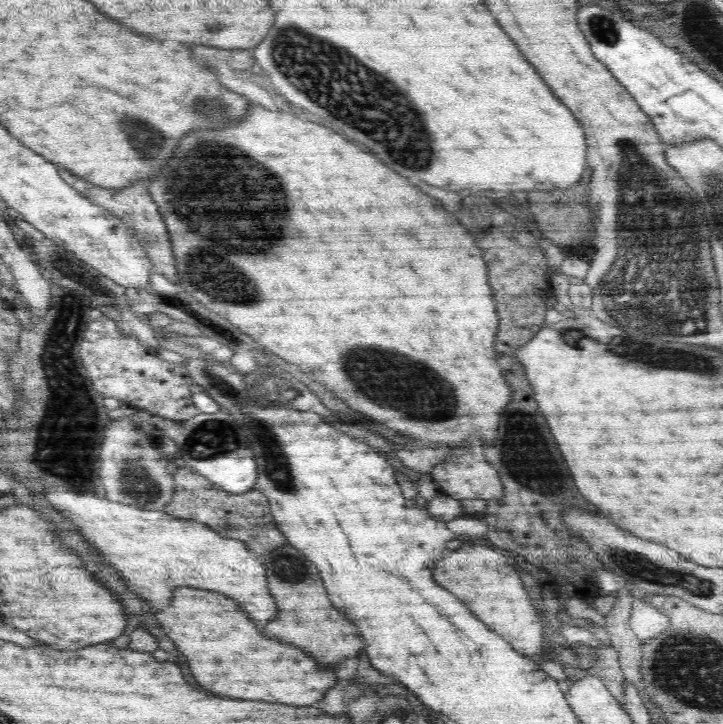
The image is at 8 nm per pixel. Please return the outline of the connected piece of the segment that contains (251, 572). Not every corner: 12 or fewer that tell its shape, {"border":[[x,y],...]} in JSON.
{"border":[[56,484],[48,501],[138,597],[226,595],[279,614],[243,542]]}

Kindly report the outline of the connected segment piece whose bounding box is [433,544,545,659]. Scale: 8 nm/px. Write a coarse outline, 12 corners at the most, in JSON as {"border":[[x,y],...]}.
{"border":[[503,551],[442,552],[436,583],[539,659],[545,624]]}

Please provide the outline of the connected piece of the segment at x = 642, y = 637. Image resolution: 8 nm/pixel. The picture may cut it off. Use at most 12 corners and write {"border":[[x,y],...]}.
{"border":[[633,602],[629,625],[642,644],[662,635],[670,620],[650,602]]}

